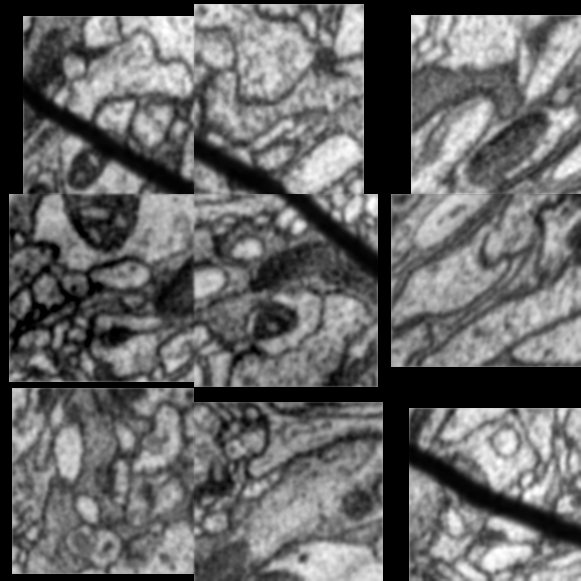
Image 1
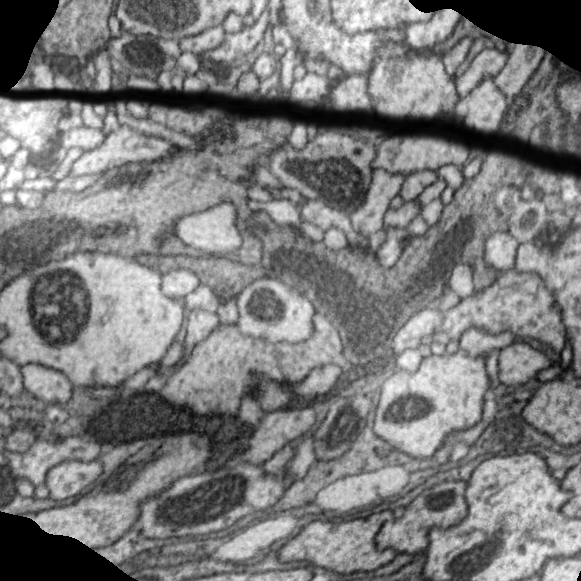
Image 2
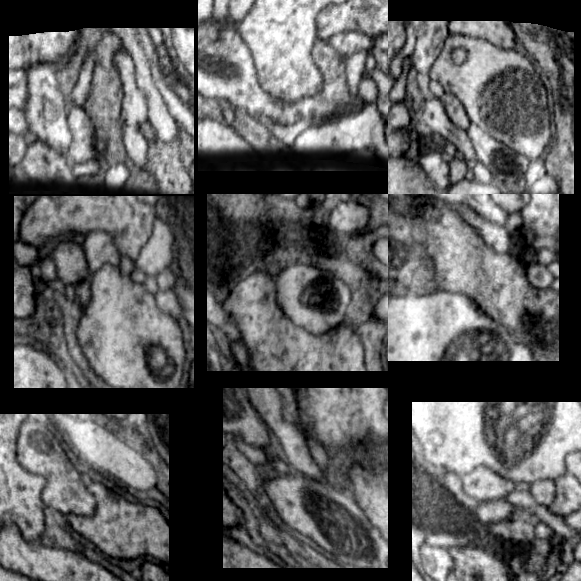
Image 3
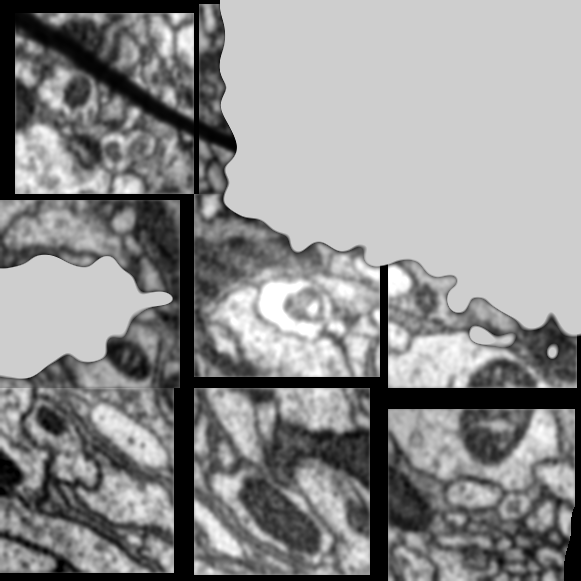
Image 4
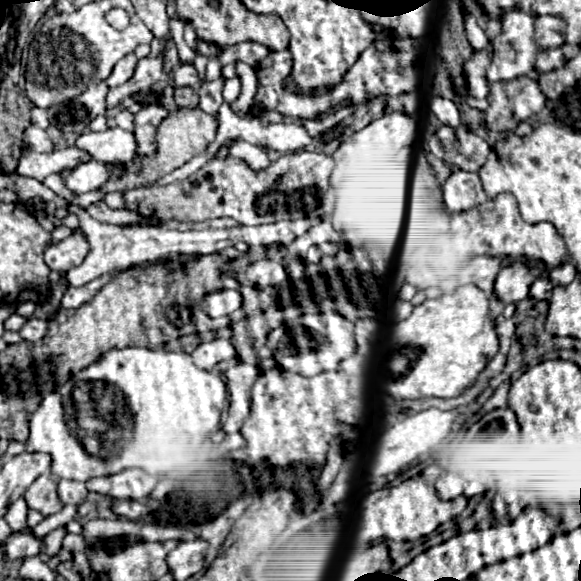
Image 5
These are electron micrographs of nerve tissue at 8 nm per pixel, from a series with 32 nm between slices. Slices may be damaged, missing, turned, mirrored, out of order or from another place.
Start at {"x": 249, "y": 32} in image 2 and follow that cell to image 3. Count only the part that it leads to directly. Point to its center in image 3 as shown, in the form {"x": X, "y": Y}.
{"x": 433, "y": 112}

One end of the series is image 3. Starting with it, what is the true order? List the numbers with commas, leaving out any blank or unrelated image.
3, 5, 1, 4, 2

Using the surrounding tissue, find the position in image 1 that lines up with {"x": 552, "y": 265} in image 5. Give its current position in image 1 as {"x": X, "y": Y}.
{"x": 185, "y": 109}

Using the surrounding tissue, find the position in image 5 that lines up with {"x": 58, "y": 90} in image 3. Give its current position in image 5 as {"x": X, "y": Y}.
{"x": 500, "y": 33}

